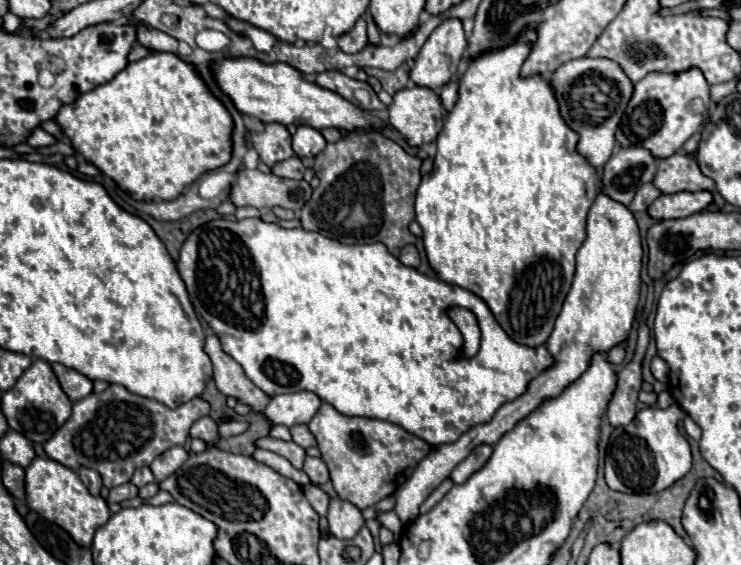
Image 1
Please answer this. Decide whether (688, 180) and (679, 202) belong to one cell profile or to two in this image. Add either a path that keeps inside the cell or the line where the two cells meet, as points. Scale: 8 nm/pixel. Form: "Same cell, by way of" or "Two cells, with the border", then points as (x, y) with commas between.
Two cells, with the border (663, 194), (681, 193), (682, 191), (689, 191), (690, 193), (697, 193), (698, 191), (709, 191), (713, 195), (713, 205)

